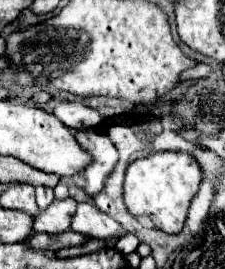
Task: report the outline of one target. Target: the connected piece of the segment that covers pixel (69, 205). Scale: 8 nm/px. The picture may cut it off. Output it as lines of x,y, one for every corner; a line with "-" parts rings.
70,197
66,201
54,201
48,209
44,209
38,217
34,217
32,229
38,233
56,235
60,231
70,231
72,217
76,213
76,201

